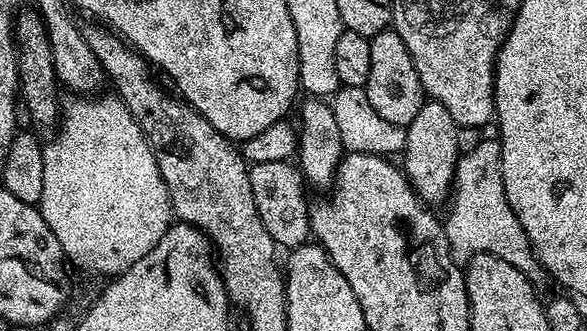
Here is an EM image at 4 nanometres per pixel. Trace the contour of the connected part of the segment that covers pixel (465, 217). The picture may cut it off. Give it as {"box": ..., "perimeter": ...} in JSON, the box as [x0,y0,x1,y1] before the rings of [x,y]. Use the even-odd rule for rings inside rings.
{"box":[444,136,548,284],"perimeter":[[[490,136],[483,137],[480,144],[476,144],[476,148],[472,148],[472,152],[461,155],[458,159],[458,166],[454,169],[454,184],[452,187],[452,197],[449,199],[448,207],[450,211],[447,212],[446,218],[444,214],[444,225],[446,227],[446,239],[450,245],[450,254],[454,257],[454,261],[459,264],[465,264],[472,261],[476,256],[481,254],[491,254],[500,260],[508,260],[508,264],[512,264],[512,268],[516,268],[520,272],[524,272],[524,276],[529,278],[535,284],[541,284],[542,281],[547,281],[548,275],[542,269],[542,265],[538,263],[536,252],[532,248],[532,244],[528,240],[528,236],[524,232],[524,228],[520,224],[520,220],[516,220],[516,212],[512,212],[512,204],[508,204],[508,196],[504,196],[504,176],[502,175],[502,143],[497,137],[490,138]]]}

